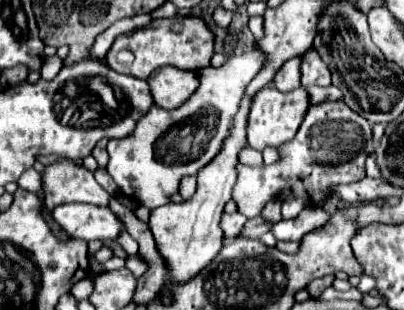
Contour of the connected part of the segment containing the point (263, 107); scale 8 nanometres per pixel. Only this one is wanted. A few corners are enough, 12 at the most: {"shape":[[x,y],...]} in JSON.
{"shape":[[299,87],[255,93],[247,143],[263,151],[295,137],[309,107]]}

